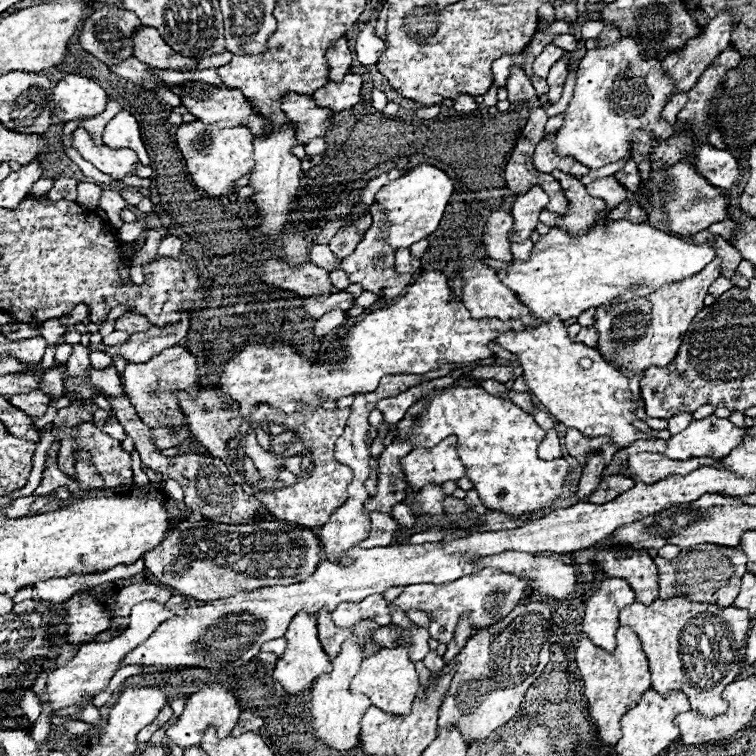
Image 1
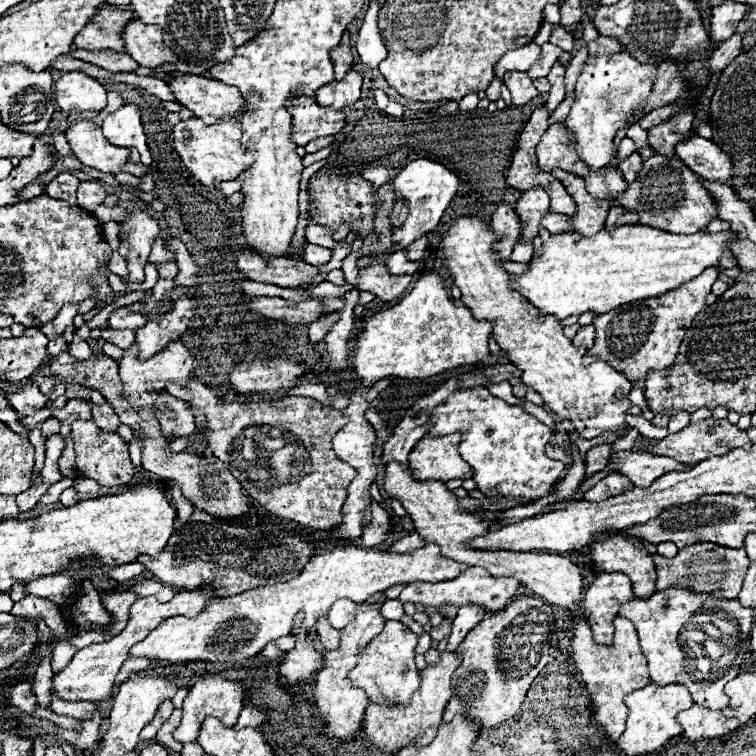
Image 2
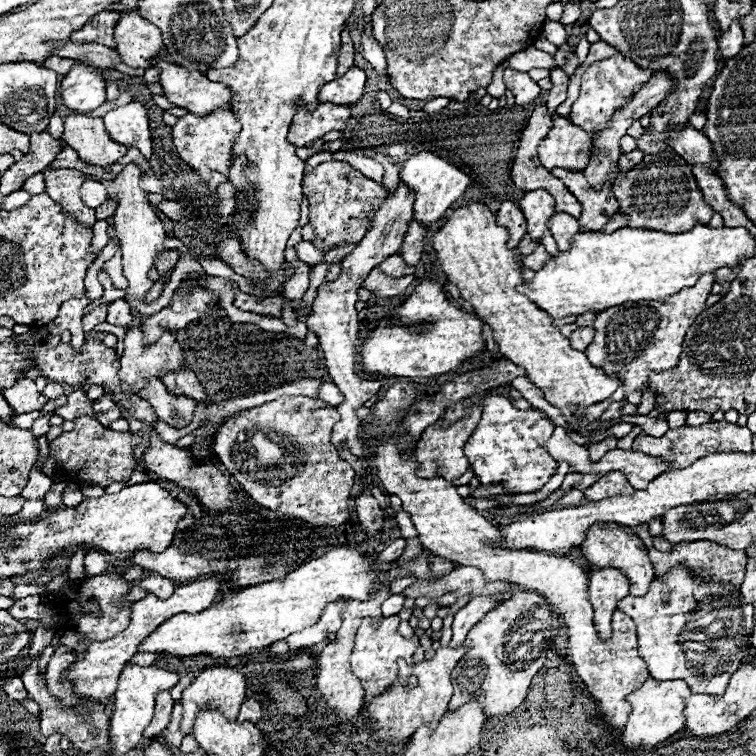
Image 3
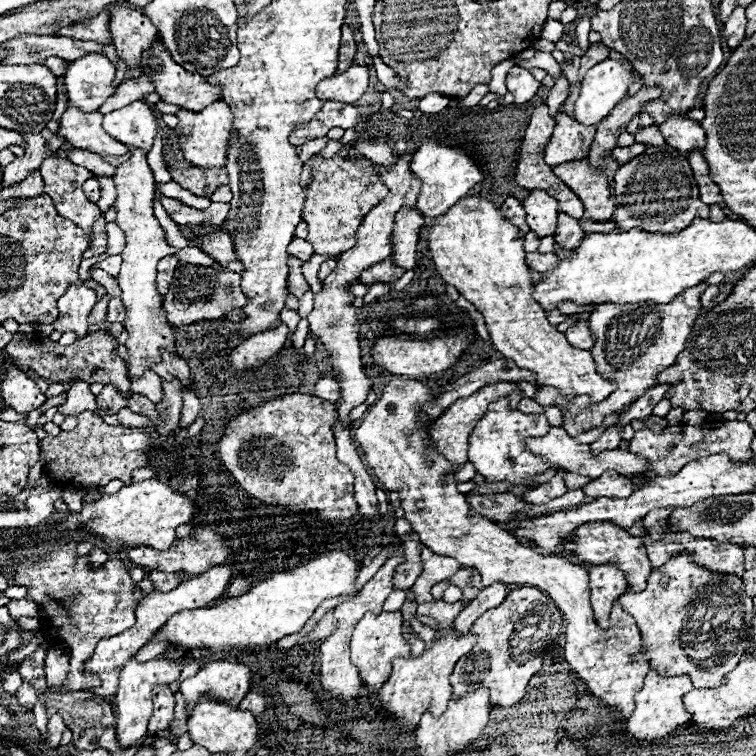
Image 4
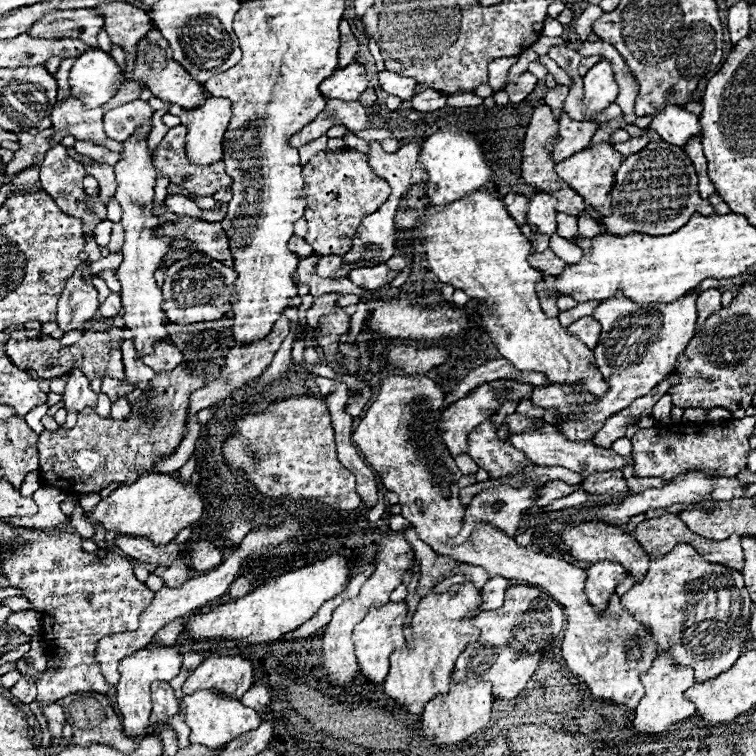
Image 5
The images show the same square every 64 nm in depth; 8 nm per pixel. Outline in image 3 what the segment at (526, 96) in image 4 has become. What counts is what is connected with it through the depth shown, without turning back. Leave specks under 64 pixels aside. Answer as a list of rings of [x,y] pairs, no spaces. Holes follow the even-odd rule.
[[[512,68],[504,70],[504,84],[506,84],[506,88],[514,94],[516,104],[532,102],[532,100],[540,94],[540,86],[530,80],[528,72],[512,70]]]

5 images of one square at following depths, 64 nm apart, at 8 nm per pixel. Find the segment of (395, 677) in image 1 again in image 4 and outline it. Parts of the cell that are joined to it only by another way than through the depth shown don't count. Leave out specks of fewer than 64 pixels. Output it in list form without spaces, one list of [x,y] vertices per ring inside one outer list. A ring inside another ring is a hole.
[[[400,610],[380,612],[380,614],[366,612],[364,618],[356,624],[350,646],[352,646],[352,660],[358,666],[362,680],[376,690],[382,688],[382,684],[388,680],[392,672],[392,660],[396,656],[406,656],[406,658],[410,656],[410,646],[402,636],[402,612]]]

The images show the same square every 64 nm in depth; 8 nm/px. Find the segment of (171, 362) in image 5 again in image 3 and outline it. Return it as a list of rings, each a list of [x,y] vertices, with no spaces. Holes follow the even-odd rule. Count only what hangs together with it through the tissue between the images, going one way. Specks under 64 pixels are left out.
[[[180,368],[180,370],[174,370],[174,372],[162,372],[160,378],[166,384],[166,388],[176,396],[190,396],[198,404],[208,400],[208,394],[204,392],[196,374],[188,368]]]

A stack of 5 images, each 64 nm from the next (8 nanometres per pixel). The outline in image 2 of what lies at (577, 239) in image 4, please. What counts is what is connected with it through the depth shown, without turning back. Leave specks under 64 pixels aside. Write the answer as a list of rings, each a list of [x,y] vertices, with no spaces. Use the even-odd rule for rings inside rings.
[[[548,212],[548,214],[542,218],[542,226],[544,226],[546,230],[550,230],[550,234],[554,234],[554,232],[570,232],[572,220],[570,220],[570,216],[566,216],[566,214]]]

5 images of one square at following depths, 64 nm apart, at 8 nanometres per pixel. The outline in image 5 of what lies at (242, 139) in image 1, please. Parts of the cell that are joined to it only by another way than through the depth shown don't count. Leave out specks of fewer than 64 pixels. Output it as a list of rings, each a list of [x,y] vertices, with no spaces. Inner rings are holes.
[[[210,96],[200,108],[180,108],[180,106],[172,106],[170,114],[178,116],[182,120],[182,124],[188,128],[188,136],[186,136],[186,154],[188,158],[198,164],[198,166],[206,166],[206,164],[214,164],[218,160],[222,160],[222,140],[224,140],[224,132],[228,128],[232,110],[230,110],[230,100],[226,98],[214,98]]]

